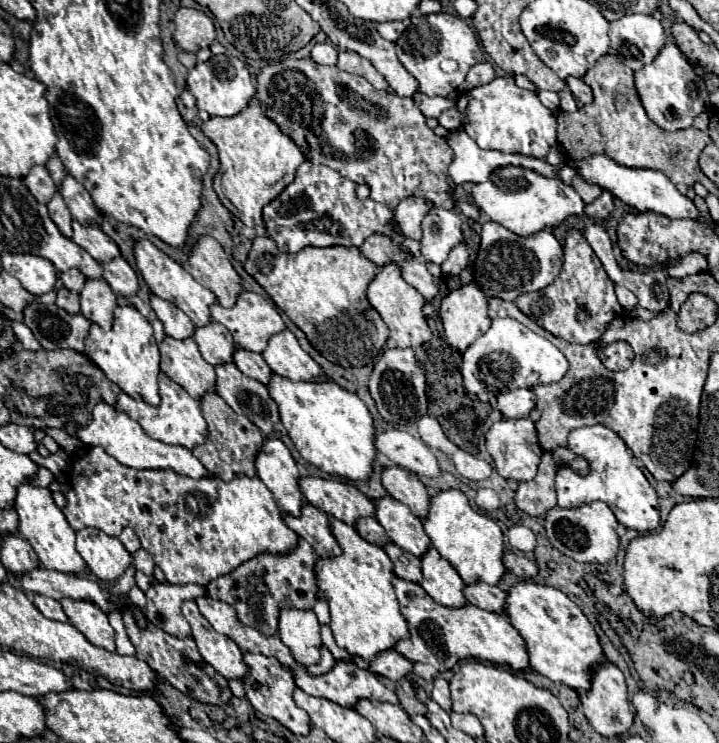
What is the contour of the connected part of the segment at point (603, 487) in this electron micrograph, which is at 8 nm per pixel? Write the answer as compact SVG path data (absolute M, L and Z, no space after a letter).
M602 424L582 426L568 434L568 450L588 460L590 472L586 476L580 476L570 466L560 466L560 470L556 472L558 506L576 508L592 500L602 500L610 506L610 510L622 526L638 532L652 532L658 528L658 494L650 486L642 470L636 464L632 464L632 454L628 452L628 446L616 432Z

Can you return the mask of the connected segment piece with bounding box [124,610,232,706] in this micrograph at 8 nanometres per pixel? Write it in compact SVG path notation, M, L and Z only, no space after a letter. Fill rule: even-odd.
M126 610L124 612L124 624L126 624L126 632L130 636L130 642L136 648L136 658L148 662L148 666L152 670L156 670L166 682L170 682L174 688L178 688L182 694L206 702L206 704L216 704L216 706L224 706L230 702L232 692L228 686L228 680L222 678L210 664L204 662L204 658L200 656L194 638L174 638L170 634L166 634L162 628L156 628L154 624L148 624L146 630L136 626L134 620L134 610Z

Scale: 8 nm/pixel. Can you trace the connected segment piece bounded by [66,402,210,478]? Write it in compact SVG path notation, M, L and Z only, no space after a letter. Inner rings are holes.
M100 402L94 408L94 418L88 426L84 428L74 428L74 426L66 426L66 432L80 438L86 446L102 446L110 456L114 456L120 464L130 466L130 468L154 468L154 470L164 470L170 468L176 474L182 476L190 476L190 478L204 478L210 476L210 472L200 464L200 460L186 448L182 446L170 446L170 444L162 444L158 440L152 440L150 436L144 434L142 426L138 422L134 422L128 414Z

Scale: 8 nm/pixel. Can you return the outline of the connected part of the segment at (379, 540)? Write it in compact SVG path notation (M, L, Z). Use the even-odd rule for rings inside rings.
M360 518L358 524L356 524L356 530L358 534L370 542L370 544L376 544L376 546L386 546L390 540L386 536L386 530L378 524L376 518Z

